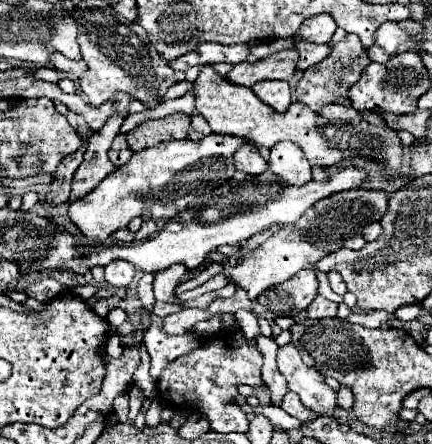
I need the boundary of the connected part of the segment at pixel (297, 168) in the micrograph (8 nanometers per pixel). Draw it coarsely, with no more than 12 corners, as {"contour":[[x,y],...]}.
{"contour":[[293,144],[271,148],[269,168],[291,186],[311,182],[311,164]]}

